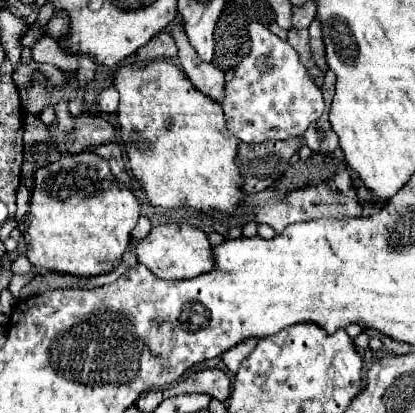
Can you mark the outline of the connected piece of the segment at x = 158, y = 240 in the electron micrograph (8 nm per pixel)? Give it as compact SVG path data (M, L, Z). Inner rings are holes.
M169 222L169 224L153 226L147 238L137 242L135 254L139 262L143 262L153 274L157 274L163 280L195 278L201 272L209 272L213 268L213 254L211 254L211 244L207 240L207 234L189 224Z

